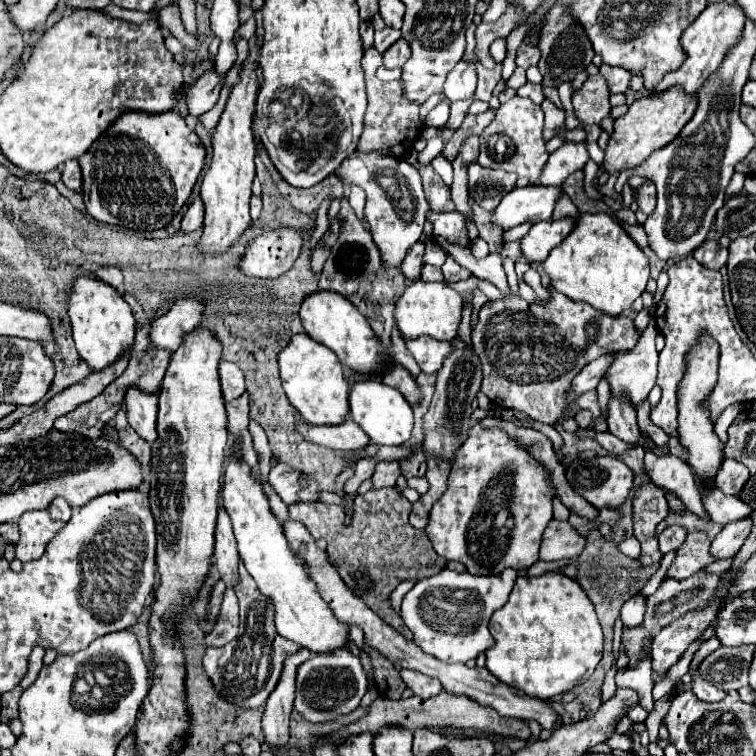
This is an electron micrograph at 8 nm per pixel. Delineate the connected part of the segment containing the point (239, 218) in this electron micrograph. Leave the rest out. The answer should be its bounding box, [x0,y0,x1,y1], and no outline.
[199,40,261,252]

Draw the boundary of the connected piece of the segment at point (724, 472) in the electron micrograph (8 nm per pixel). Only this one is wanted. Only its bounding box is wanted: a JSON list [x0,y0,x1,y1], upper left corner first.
[717,458,749,494]

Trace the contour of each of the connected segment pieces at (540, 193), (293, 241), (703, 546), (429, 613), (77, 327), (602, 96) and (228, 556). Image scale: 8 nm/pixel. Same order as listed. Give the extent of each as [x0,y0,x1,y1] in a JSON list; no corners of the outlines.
[[493,186,563,230],[237,228,303,280],[665,532,711,578],[401,568,517,664],[69,276,135,372],[573,74,609,124],[213,508,239,588]]

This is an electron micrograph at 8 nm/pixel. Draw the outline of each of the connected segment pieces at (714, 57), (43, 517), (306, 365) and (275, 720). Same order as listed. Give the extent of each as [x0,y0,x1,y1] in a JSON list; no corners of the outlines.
[[657,2,747,92],[17,510,63,562],[279,334,349,426],[263,648,311,744]]

